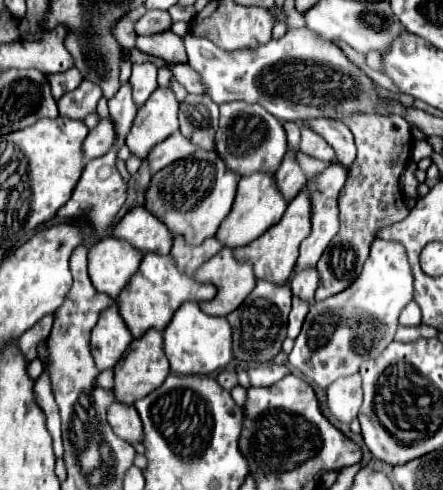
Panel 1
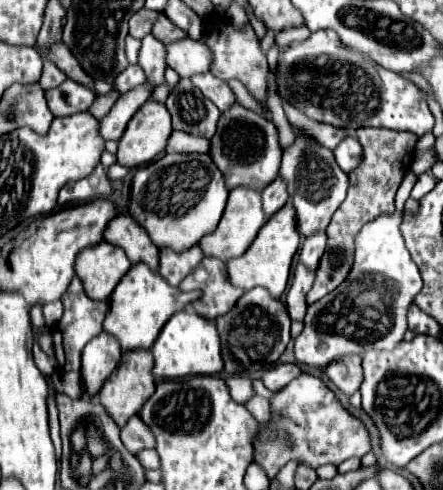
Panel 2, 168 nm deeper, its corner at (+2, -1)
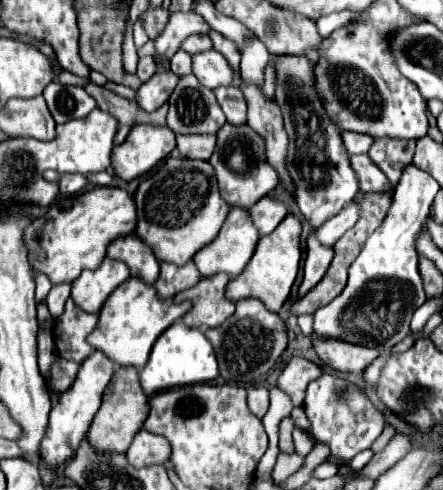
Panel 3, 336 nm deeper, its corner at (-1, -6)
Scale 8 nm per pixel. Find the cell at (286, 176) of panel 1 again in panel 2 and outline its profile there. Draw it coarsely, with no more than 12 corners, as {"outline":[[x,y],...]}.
{"outline":[[277,177],[261,191],[265,219],[287,203],[287,187]]}

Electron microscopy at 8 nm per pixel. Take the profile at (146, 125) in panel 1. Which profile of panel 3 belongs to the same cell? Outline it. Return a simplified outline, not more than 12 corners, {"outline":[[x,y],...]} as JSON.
{"outline":[[136,124],[114,146],[122,180],[146,174],[176,148],[166,126]]}

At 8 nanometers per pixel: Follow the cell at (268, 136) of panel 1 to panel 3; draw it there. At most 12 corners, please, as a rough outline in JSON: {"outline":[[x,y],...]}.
{"outline":[[224,124],[212,166],[230,206],[250,208],[280,178],[248,124]]}

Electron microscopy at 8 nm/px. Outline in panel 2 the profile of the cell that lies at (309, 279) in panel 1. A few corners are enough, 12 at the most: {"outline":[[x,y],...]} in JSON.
{"outline":[[325,231],[309,235],[301,247],[301,263],[317,269],[325,253]]}

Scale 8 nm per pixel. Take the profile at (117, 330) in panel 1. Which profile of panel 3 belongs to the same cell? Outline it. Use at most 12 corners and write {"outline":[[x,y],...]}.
{"outline":[[100,350],[52,406],[40,456],[56,466],[86,436],[114,368]]}

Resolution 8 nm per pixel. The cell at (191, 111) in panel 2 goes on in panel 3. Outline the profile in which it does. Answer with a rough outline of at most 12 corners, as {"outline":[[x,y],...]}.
{"outline":[[182,76],[168,128],[216,134],[226,118],[210,88]]}

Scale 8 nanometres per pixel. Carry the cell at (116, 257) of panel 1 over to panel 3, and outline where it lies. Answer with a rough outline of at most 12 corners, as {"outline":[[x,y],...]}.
{"outline":[[104,258],[72,282],[74,302],[100,312],[130,278],[124,262]]}

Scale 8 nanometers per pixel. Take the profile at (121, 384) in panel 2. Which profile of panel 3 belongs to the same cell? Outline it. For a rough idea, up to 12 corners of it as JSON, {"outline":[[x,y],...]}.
{"outline":[[118,366],[88,430],[126,452],[148,416],[138,370]]}

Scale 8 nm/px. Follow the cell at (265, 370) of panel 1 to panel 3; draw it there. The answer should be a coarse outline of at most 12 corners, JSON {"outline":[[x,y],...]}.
{"outline":[[292,358],[276,386],[302,408],[306,386],[322,370],[304,358]]}

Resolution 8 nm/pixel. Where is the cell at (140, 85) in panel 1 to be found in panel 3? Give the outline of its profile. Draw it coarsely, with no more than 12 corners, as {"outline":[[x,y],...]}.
{"outline":[[194,10],[170,14],[154,40],[154,62],[170,60],[190,34],[210,34]]}

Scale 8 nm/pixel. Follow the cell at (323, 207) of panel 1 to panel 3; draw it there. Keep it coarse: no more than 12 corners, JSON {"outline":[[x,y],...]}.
{"outline":[[278,56],[286,170],[310,226],[360,192],[312,64]]}

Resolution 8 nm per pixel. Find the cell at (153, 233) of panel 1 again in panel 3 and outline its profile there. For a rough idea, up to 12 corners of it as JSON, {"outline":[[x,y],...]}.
{"outline":[[134,232],[112,240],[108,258],[154,284],[160,262]]}

